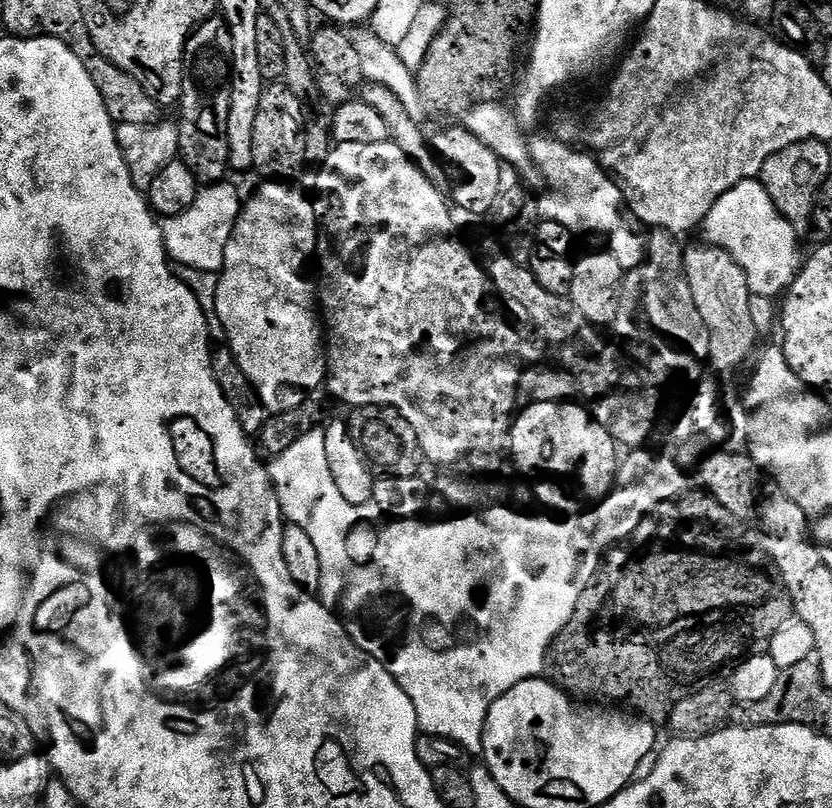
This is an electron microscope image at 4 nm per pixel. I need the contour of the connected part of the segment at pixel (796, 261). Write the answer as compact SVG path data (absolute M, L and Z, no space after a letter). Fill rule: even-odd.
M759 179L738 182L706 214L702 233L709 245L726 250L742 266L746 274L749 293L753 296L779 297L787 293L802 267L802 255L796 245L797 225L790 223L774 206Z

